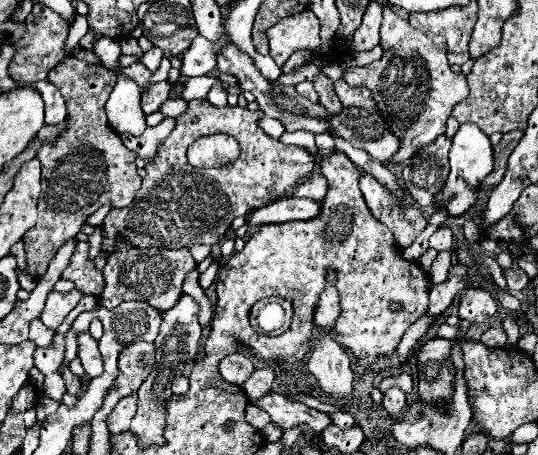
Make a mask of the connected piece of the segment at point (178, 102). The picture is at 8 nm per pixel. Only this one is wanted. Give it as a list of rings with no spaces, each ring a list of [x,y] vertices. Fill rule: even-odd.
[[[169,98],[162,104],[159,111],[164,116],[168,116],[168,118],[176,118],[176,116],[180,116],[186,110],[186,106],[188,106],[188,102],[182,100],[182,98]],[[166,106],[170,106],[170,110],[164,110]]]

